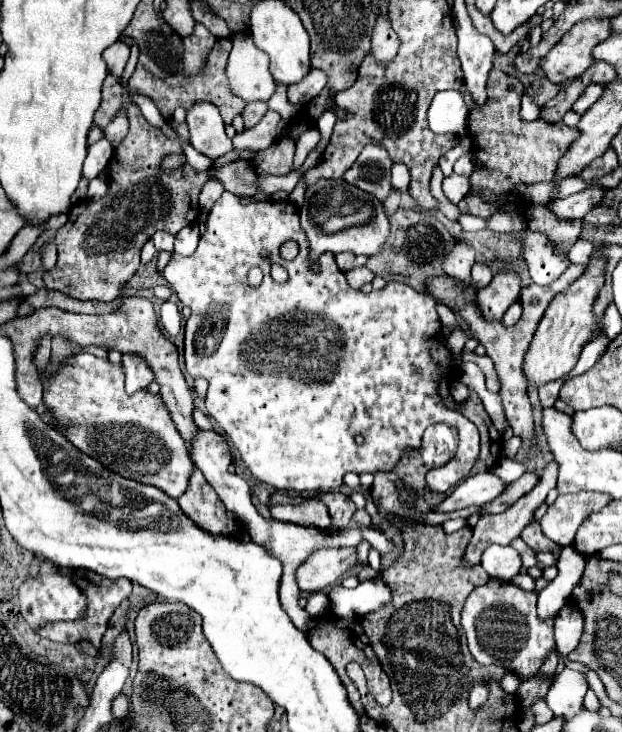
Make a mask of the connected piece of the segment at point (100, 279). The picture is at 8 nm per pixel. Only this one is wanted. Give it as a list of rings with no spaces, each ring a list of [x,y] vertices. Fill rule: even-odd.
[[[128,103],[126,115],[130,129],[110,159],[108,193],[96,201],[84,199],[70,209],[68,223],[56,231],[58,263],[44,275],[48,289],[80,301],[114,301],[122,285],[136,273],[142,245],[156,231],[176,235],[182,227],[196,223],[198,195],[206,181],[218,179],[224,191],[236,197],[256,195],[256,177],[248,161],[236,161],[208,171],[196,171],[188,163],[182,163],[172,171],[162,171],[164,157],[182,153],[180,143],[166,137],[160,127],[150,125],[134,103]]]

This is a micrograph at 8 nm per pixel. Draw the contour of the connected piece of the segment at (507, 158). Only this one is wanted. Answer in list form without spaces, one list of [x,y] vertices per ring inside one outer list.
[[[492,69],[488,79],[488,103],[484,105],[484,109],[474,109],[468,119],[468,135],[472,139],[472,153],[476,157],[472,183],[488,187],[498,195],[510,195],[512,189],[520,183],[528,185],[536,181],[552,181],[560,157],[566,153],[568,145],[578,137],[576,129],[564,125],[562,121],[522,121],[521,99],[520,81],[512,75]]]

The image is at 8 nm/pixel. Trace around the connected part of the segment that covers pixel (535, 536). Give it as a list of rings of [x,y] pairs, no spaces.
[[[530,523],[530,525],[522,531],[522,535],[520,535],[520,537],[526,541],[526,545],[534,547],[536,551],[554,551],[554,553],[560,553],[560,551],[562,551],[562,547],[560,547],[560,545],[556,545],[556,543],[548,541],[548,539],[542,535],[542,531],[540,531],[540,525],[538,525],[538,523]]]

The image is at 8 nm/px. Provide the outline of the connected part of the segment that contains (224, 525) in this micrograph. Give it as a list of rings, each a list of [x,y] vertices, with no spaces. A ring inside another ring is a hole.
[[[198,469],[190,475],[188,489],[176,501],[184,515],[200,525],[200,529],[212,535],[234,535],[236,515],[224,507],[218,493],[208,485]]]

